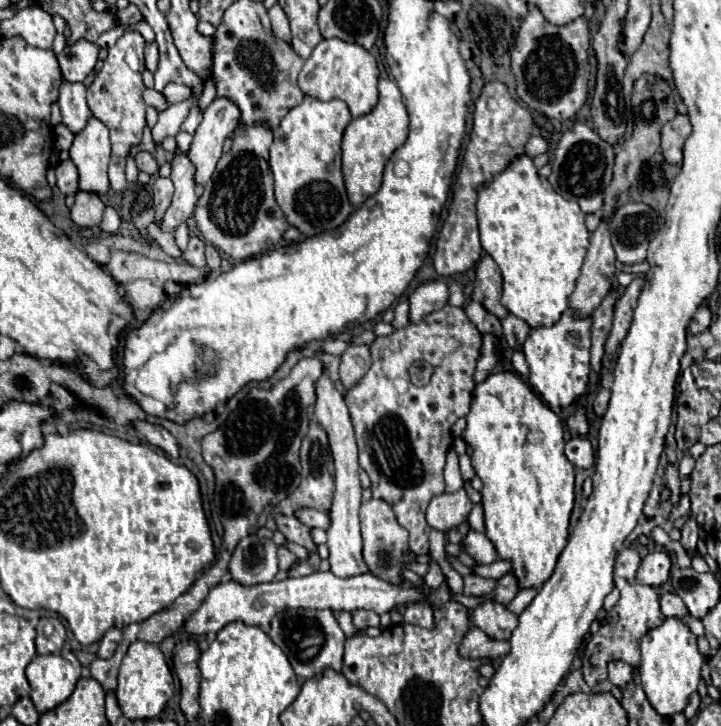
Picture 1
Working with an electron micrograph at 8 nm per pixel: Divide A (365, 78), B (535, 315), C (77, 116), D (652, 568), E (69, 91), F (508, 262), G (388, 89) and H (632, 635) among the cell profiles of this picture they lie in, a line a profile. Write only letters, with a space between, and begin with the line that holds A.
A
B F
C E
D
G
H

